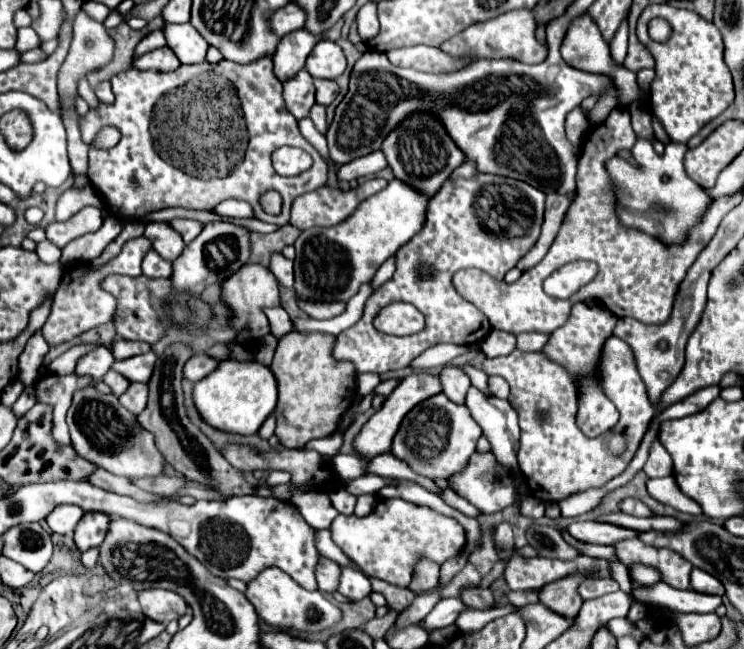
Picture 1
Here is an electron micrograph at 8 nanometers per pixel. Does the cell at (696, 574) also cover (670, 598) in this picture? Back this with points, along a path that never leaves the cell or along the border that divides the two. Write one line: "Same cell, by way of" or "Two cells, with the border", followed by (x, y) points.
Two cells, with the border (690, 588), (693, 589), (693, 591), (699, 593), (721, 596)

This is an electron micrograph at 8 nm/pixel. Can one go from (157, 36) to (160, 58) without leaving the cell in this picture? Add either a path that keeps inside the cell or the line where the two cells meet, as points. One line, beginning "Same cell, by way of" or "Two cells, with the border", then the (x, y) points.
Two cells, with the border (134, 58), (140, 57), (141, 55), (148, 53), (149, 51), (153, 51), (153, 49), (158, 49), (159, 47), (166, 46)

